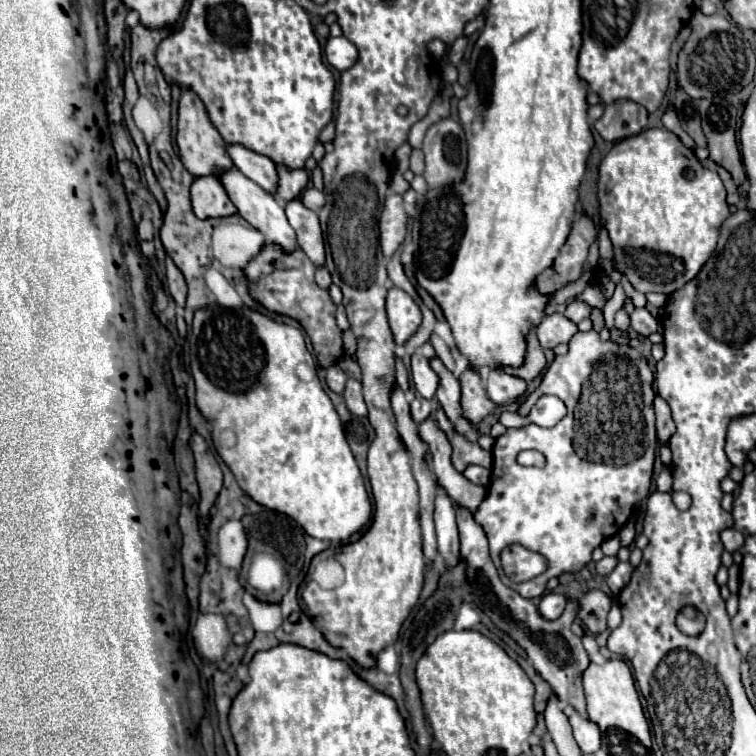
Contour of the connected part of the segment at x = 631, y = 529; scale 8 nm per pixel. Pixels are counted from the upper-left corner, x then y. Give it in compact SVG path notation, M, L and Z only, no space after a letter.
M625 524L618 536L622 547L632 546L636 537L635 524Z

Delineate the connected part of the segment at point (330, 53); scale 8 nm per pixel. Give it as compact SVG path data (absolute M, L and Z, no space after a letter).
M329 37L325 45L325 57L329 65L333 65L337 71L349 69L357 61L357 49L347 37Z

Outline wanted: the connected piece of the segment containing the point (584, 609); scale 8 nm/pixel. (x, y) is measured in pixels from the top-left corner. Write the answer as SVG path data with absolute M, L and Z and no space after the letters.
M589 591L585 597L579 599L579 613L577 617L583 621L585 631L599 635L607 629L607 613L611 609L611 597L607 597L603 591Z

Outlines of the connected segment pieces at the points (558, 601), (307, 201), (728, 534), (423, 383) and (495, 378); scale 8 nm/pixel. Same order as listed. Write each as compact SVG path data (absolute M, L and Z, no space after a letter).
M545 593L543 597L541 597L541 603L539 603L539 613L541 613L541 617L543 619L547 619L547 621L555 621L555 619L559 619L561 617L561 613L563 613L563 609L565 609L565 597L563 595L557 595L557 593Z
M307 187L303 193L301 193L301 201L305 207L309 207L311 211L319 211L323 205L325 205L325 195L321 191L317 191L315 187Z
M725 529L725 531L721 533L721 541L723 541L725 549L727 549L729 553L733 553L733 551L739 551L739 549L743 547L745 535L739 533L737 529Z
M417 353L411 357L411 377L415 383L415 393L431 401L435 397L435 389L439 387L439 377L429 367L429 361Z
M491 371L485 383L487 395L495 405L509 405L515 403L521 395L525 395L527 391L527 383L519 377L507 375L507 373L499 373L499 371Z

